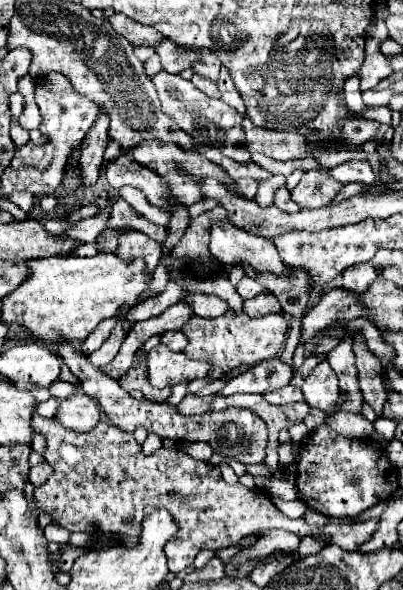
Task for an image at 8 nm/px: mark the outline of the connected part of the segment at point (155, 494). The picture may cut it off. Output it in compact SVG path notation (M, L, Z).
M32 414L32 430L46 438L48 450L44 458L54 468L54 476L34 490L40 508L70 532L104 532L120 536L140 536L142 520L154 510L166 508L176 522L180 522L180 538L166 546L168 566L174 574L190 566L204 548L228 548L250 534L266 534L274 528L294 532L300 538L312 536L326 544L336 544L342 550L358 550L378 526L378 518L344 526L310 526L304 518L292 520L274 508L264 490L250 490L240 482L226 484L220 468L210 462L198 462L174 448L160 448L152 456L144 456L140 450L142 446L134 436L110 422L98 422L88 432L74 432L60 426L54 418Z

